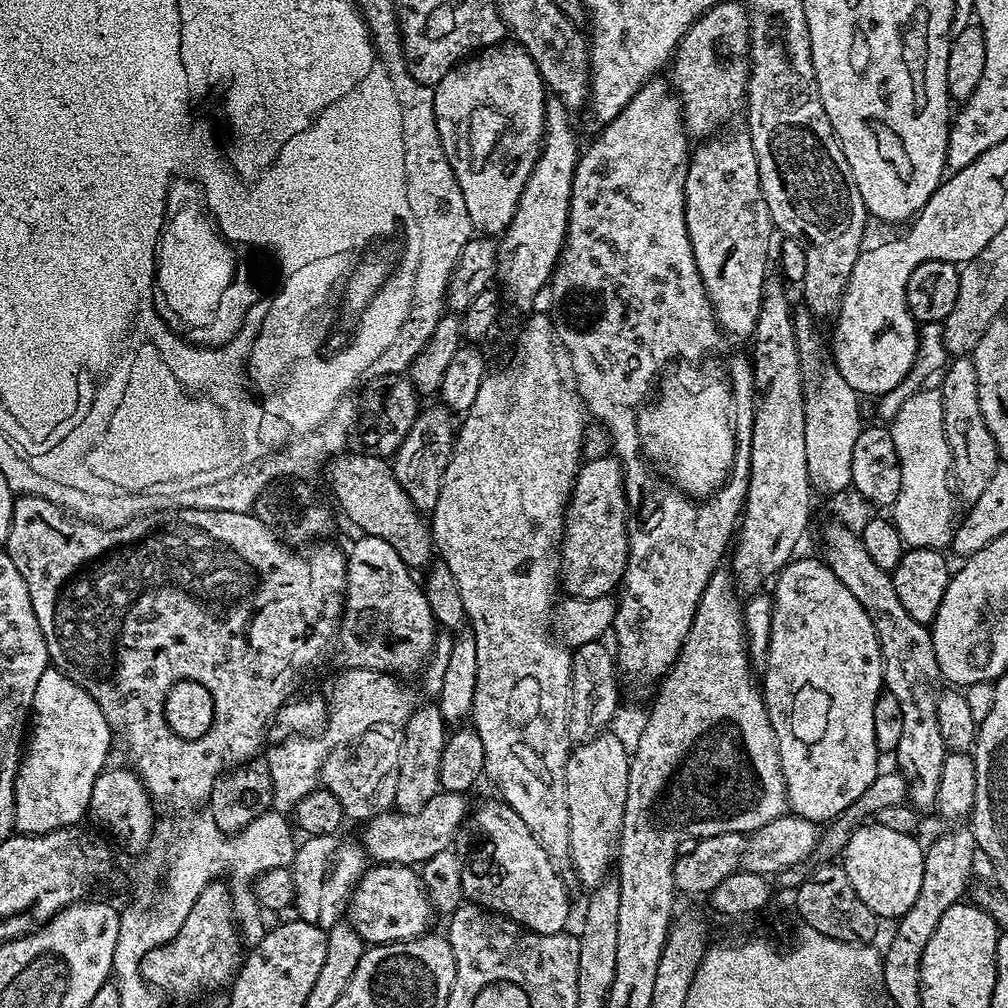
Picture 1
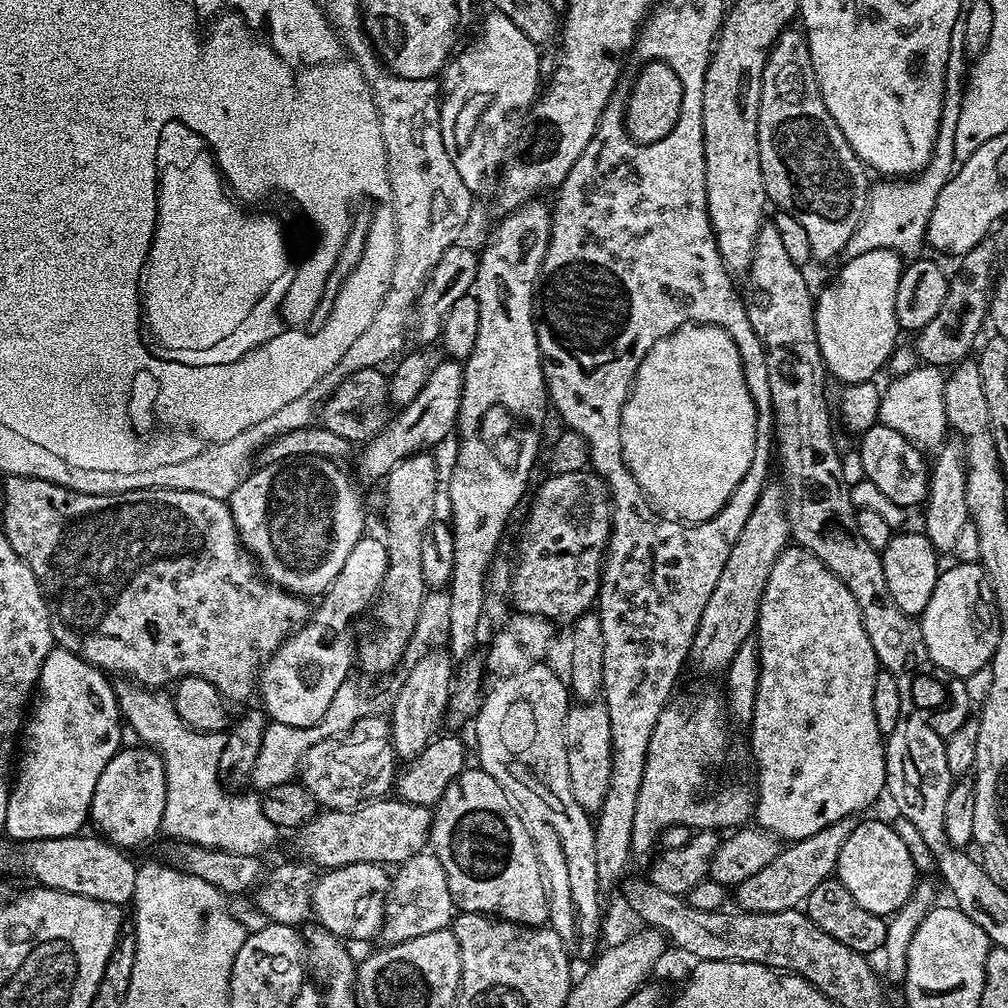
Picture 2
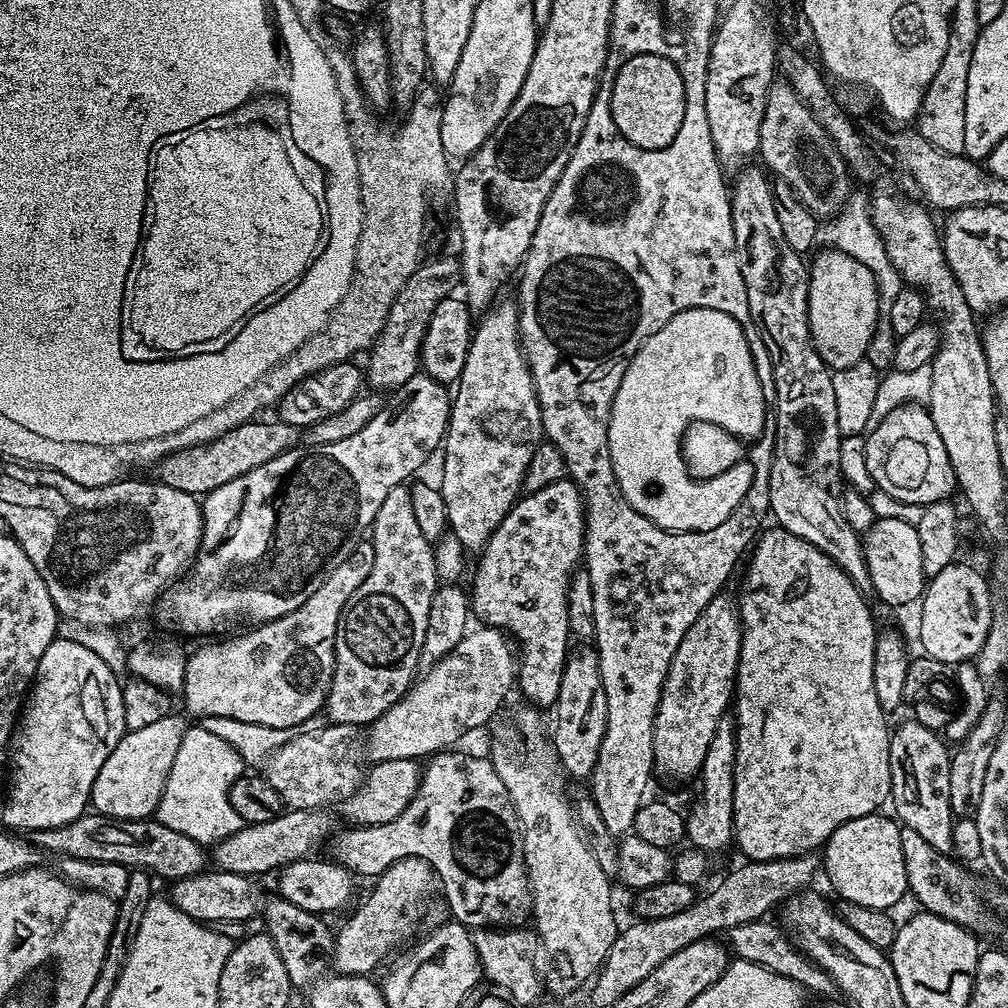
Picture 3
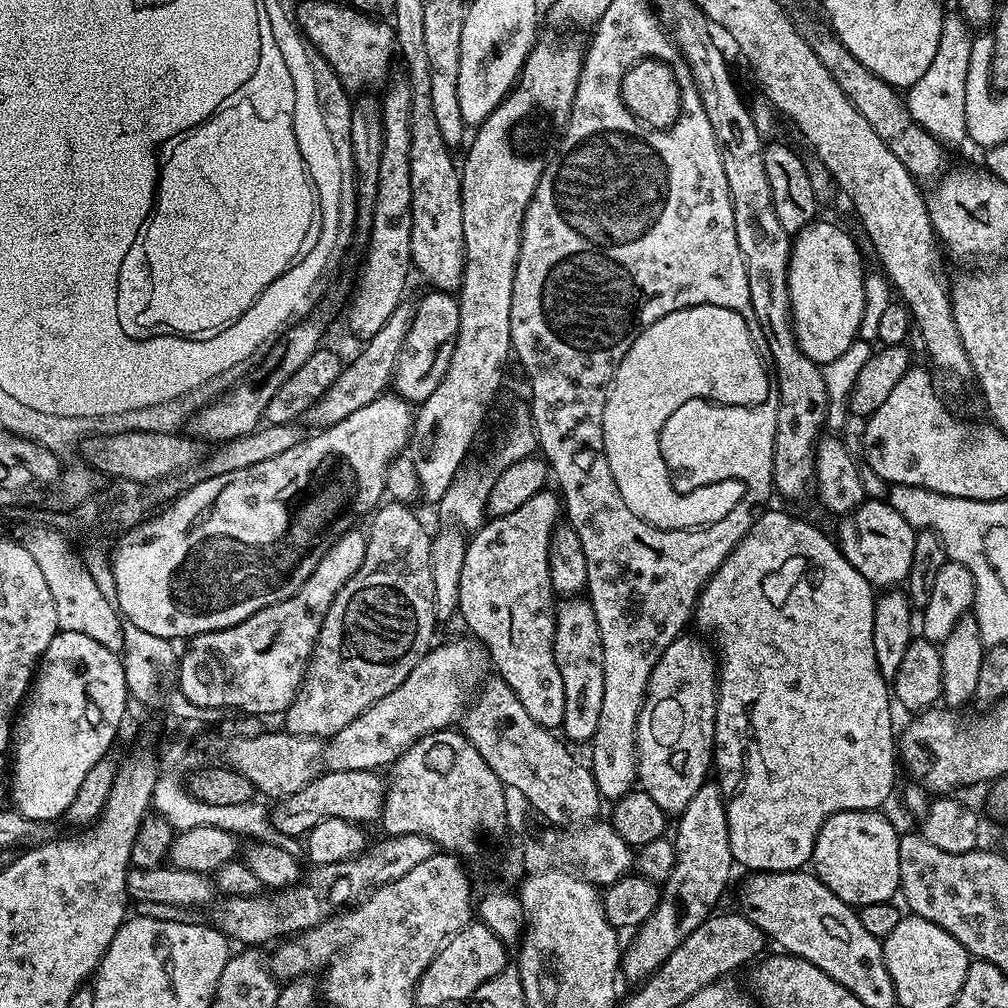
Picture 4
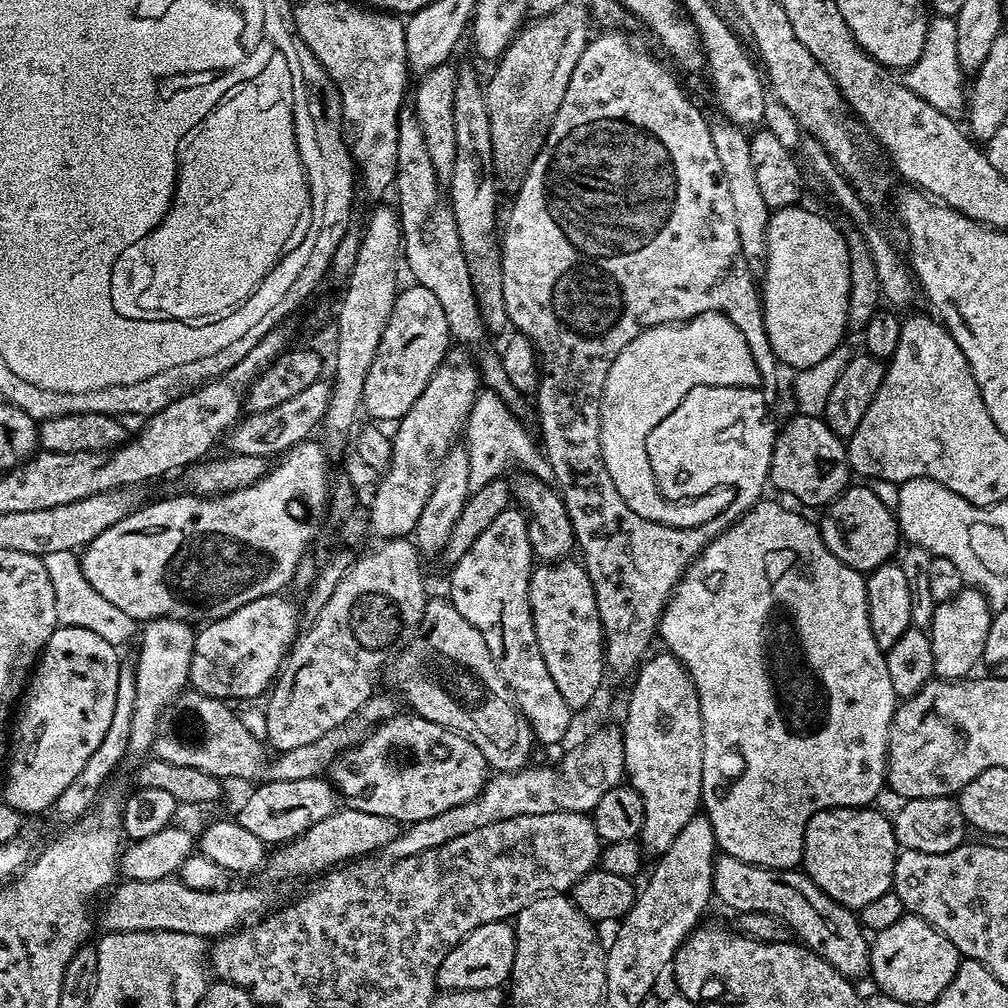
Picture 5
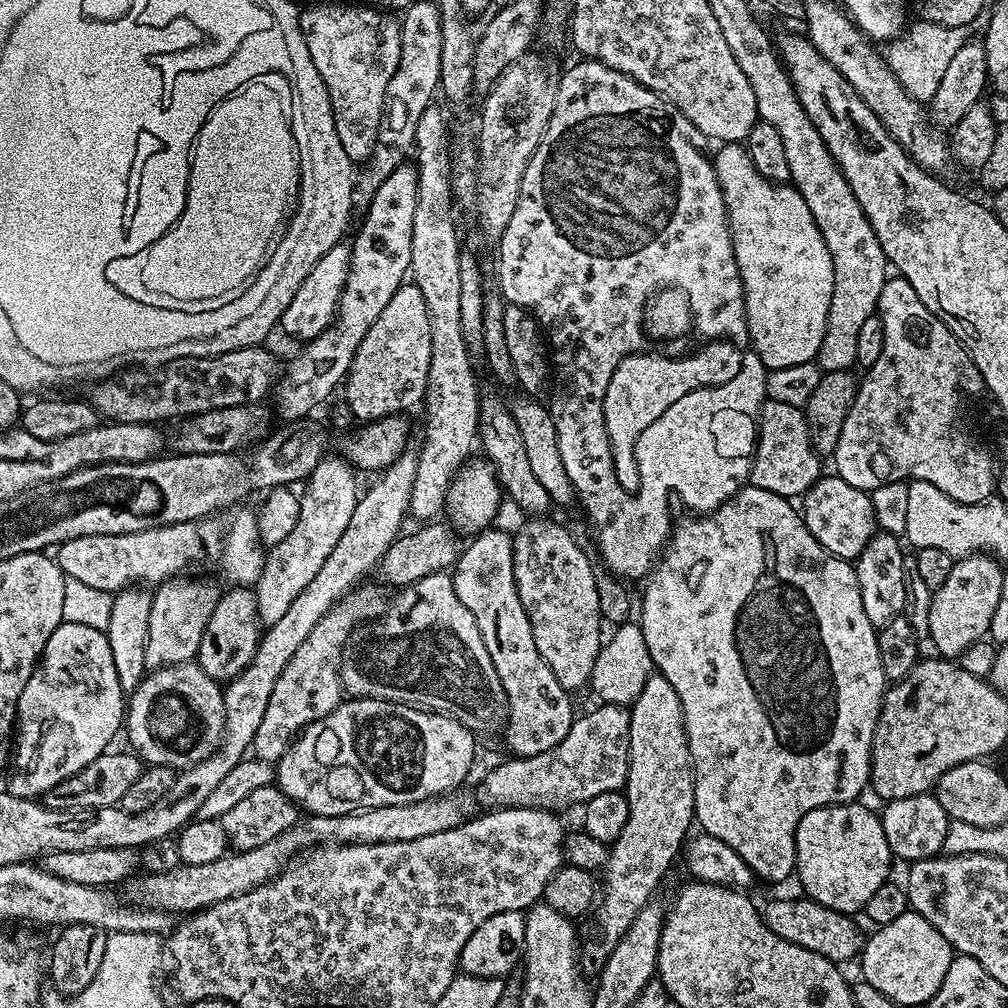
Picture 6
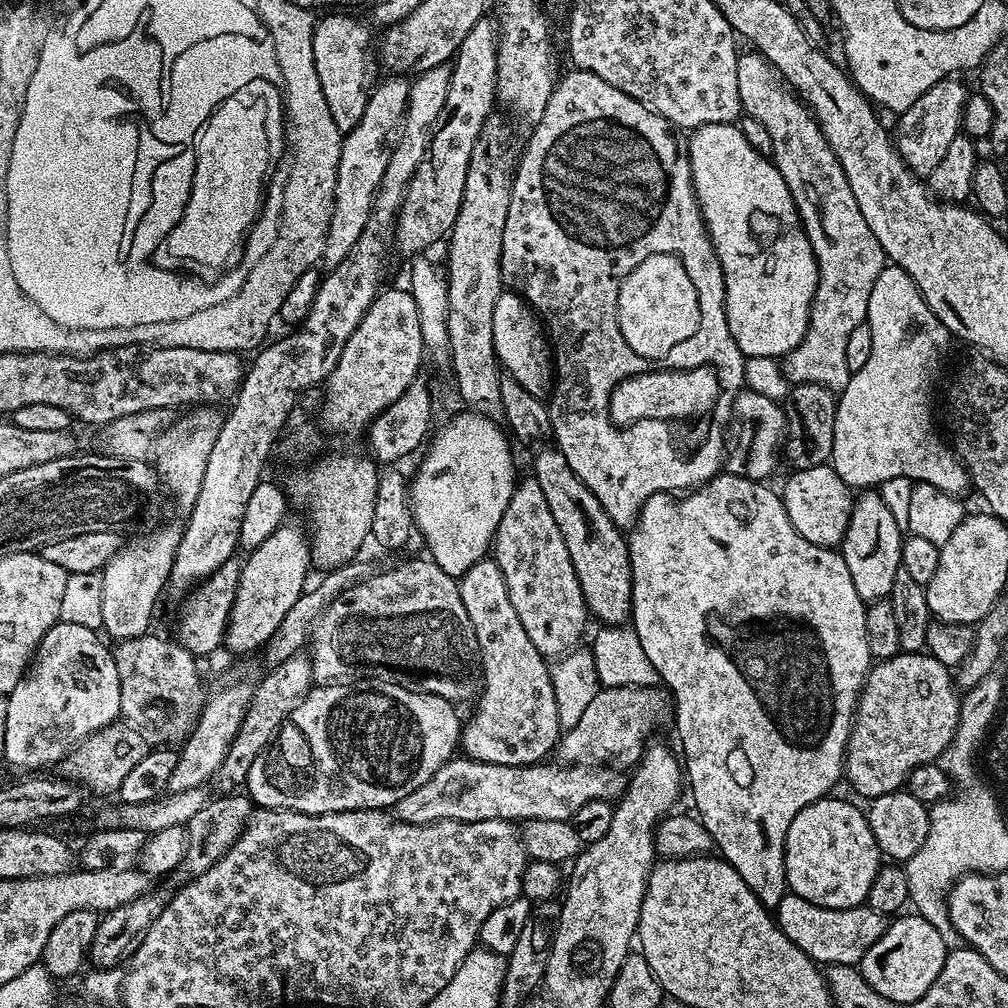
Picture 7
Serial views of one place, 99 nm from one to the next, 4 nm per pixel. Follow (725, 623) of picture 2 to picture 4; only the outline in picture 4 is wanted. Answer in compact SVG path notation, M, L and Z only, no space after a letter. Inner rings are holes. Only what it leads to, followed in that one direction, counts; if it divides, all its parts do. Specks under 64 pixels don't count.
M682 634L662 650L662 658L650 674L636 727L639 787L672 818L686 810L690 798L709 779L716 743L718 656L707 639L688 635Z

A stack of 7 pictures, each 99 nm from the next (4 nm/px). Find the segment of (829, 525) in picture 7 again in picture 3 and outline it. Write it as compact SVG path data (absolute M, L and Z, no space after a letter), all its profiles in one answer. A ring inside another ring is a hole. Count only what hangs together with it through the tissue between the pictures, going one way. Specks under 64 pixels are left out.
M878 518L870 525L867 532L863 533L864 557L866 566L870 570L872 592L880 595L884 604L892 608L900 608L903 604L915 605L924 595L926 577L922 570L922 542L918 542L918 530L915 524L902 522L899 518Z

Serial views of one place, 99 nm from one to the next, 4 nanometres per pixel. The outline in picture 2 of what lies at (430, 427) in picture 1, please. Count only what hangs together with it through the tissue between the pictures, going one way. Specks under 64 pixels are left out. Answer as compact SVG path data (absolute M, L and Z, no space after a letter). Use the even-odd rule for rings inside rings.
M427 451L407 456L388 471L383 484L384 516L388 519L388 569L374 604L376 629L358 644L358 668L372 676L380 676L404 660L418 622L426 591L421 563L422 536L437 515L436 460Z

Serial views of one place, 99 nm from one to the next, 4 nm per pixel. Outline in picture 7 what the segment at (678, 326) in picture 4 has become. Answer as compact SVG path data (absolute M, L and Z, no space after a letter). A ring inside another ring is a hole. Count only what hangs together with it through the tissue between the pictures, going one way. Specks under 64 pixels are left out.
M697 368L643 372L626 378L612 391L608 412L617 426L634 424L639 420L657 419L659 416L680 416L687 412L704 411L712 403L716 380L712 373Z

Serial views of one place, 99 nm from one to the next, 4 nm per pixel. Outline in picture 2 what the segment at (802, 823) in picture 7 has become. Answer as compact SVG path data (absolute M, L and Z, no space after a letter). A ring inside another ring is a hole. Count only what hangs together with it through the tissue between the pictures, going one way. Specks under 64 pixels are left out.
M861 819L842 846L835 875L854 894L858 906L882 917L889 917L907 902L918 883L918 869L910 858L910 850L892 829L891 823Z

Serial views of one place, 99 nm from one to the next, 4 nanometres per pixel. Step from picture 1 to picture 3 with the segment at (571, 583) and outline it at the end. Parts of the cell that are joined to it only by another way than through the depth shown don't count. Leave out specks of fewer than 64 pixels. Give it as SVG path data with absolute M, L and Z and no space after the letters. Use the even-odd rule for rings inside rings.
M565 478L546 486L537 492L530 492L521 495L511 510L502 518L502 522L490 534L490 538L485 542L482 551L479 553L480 561L476 564L476 573L472 576L473 588L470 588L470 612L473 617L480 619L481 625L489 628L499 628L501 632L514 638L520 643L518 646L518 688L524 691L524 696L529 705L537 709L551 709L558 698L558 690L562 686L562 670L566 666L566 658L570 651L570 633L568 630L568 582L572 578L573 572L577 571L584 554L584 498L580 495L580 488L573 484L571 479Z

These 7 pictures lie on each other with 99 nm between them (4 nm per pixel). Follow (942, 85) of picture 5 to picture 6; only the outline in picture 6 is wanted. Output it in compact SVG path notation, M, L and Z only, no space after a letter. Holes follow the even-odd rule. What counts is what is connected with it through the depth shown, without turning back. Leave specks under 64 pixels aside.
M917 19L915 23L909 23L899 38L887 45L886 61L890 70L898 78L898 82L915 100L928 102L938 90L950 58L954 58L958 46L964 44L966 32L962 28L947 28L941 24L931 24L929 20Z

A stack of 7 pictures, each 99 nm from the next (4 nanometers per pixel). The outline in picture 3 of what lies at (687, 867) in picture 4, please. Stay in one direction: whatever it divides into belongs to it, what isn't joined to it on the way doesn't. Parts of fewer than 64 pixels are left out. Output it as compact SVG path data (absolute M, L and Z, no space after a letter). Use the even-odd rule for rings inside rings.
M724 713L718 722L718 730L714 730L714 738L710 738L710 746L706 749L706 758L702 762L698 773L700 793L692 804L692 809L686 812L684 830L691 847L700 849L704 853L714 854L722 851L734 838L733 833L733 764L736 757L736 722L731 713Z

